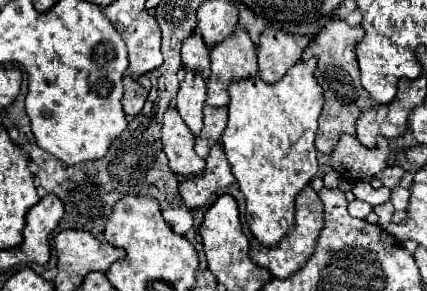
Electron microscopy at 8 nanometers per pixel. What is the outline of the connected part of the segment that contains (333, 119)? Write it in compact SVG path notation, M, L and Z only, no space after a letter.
M331 19L303 53L303 59L317 57L319 61L315 69L315 79L325 91L325 105L319 117L315 147L325 155L331 155L341 135L357 135L357 129L355 129L357 117L365 109L373 109L373 101L359 81L359 63L355 55L355 47L363 39L363 35L365 35L363 27L349 27L345 21Z

